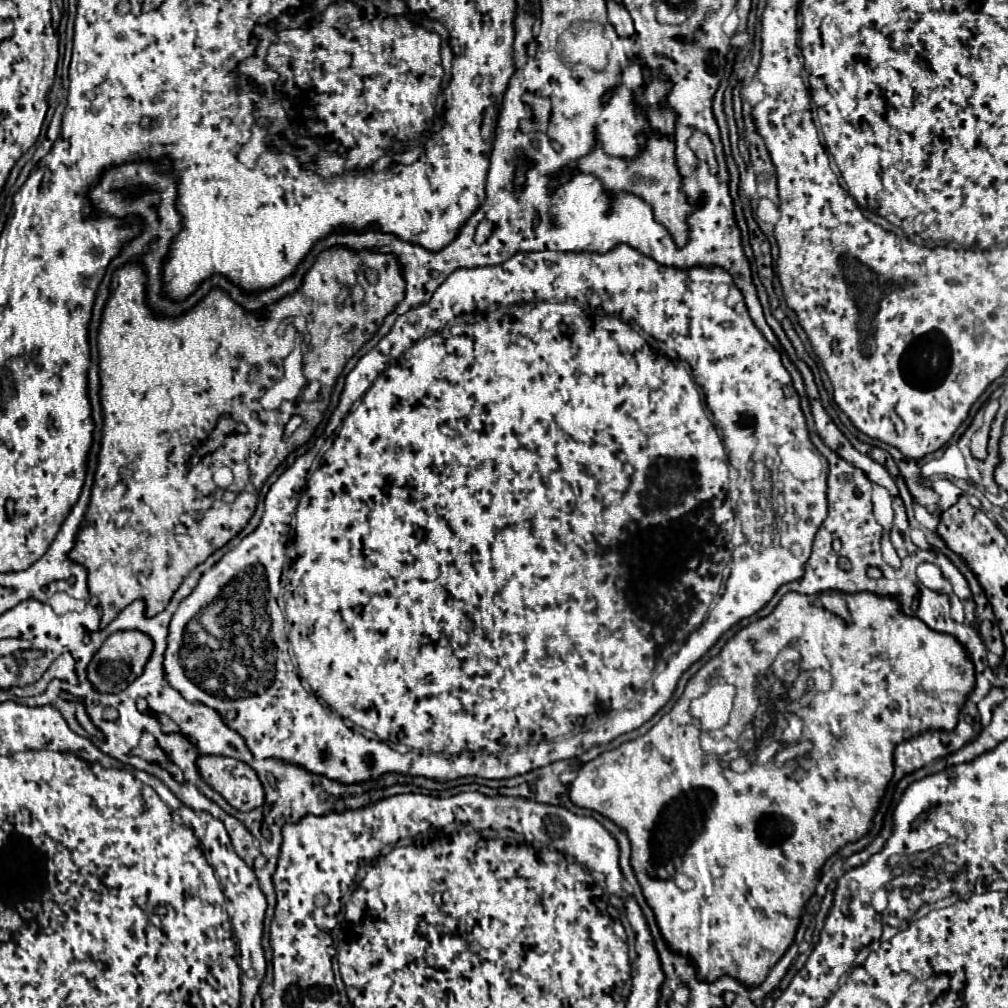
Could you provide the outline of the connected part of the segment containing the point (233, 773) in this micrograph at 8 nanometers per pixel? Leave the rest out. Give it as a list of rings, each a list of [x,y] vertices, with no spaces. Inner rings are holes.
[[[199,757],[197,765],[203,779],[237,811],[255,809],[265,799],[259,777],[249,765],[231,757]]]

